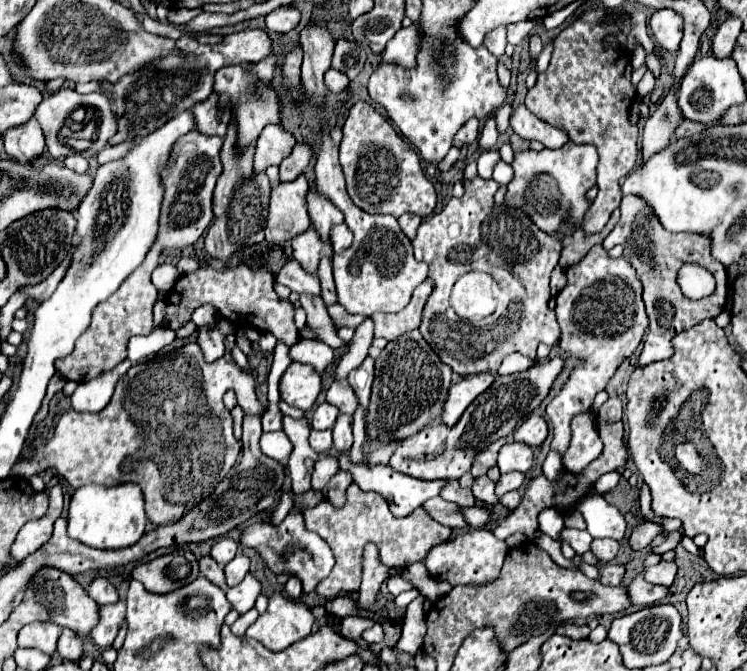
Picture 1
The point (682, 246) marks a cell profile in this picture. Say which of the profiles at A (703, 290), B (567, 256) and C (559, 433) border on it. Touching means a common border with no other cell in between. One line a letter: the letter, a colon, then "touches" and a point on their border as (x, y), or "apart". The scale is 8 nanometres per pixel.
A: touches (705, 269)
B: touches (614, 225)
C: touches (638, 278)

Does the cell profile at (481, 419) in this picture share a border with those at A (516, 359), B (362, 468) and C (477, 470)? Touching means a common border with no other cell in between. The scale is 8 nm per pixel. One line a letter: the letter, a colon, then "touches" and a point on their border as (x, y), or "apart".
A: touches (518, 372)
B: touches (414, 476)
C: touches (485, 448)

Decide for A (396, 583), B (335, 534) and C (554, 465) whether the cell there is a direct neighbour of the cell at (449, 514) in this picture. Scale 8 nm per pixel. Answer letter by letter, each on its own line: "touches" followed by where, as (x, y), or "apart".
A: apart
B: touches (434, 519)
C: apart

